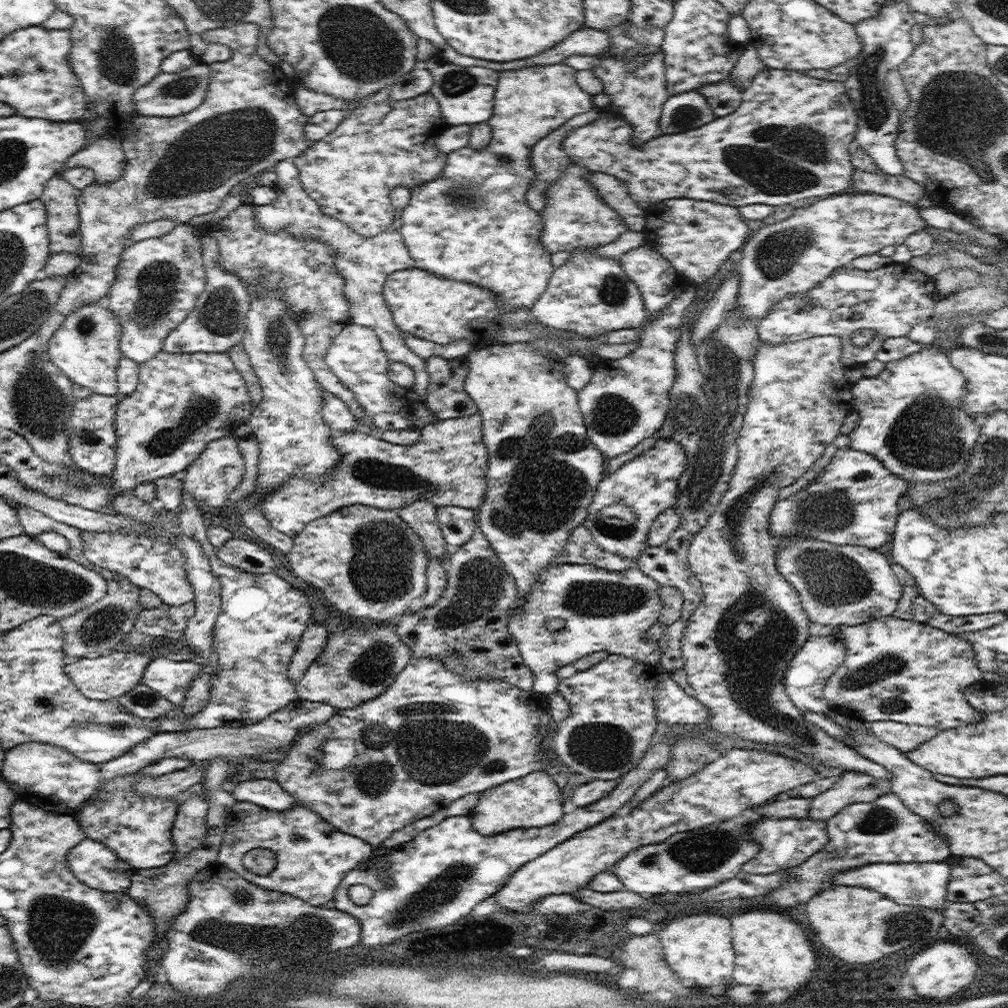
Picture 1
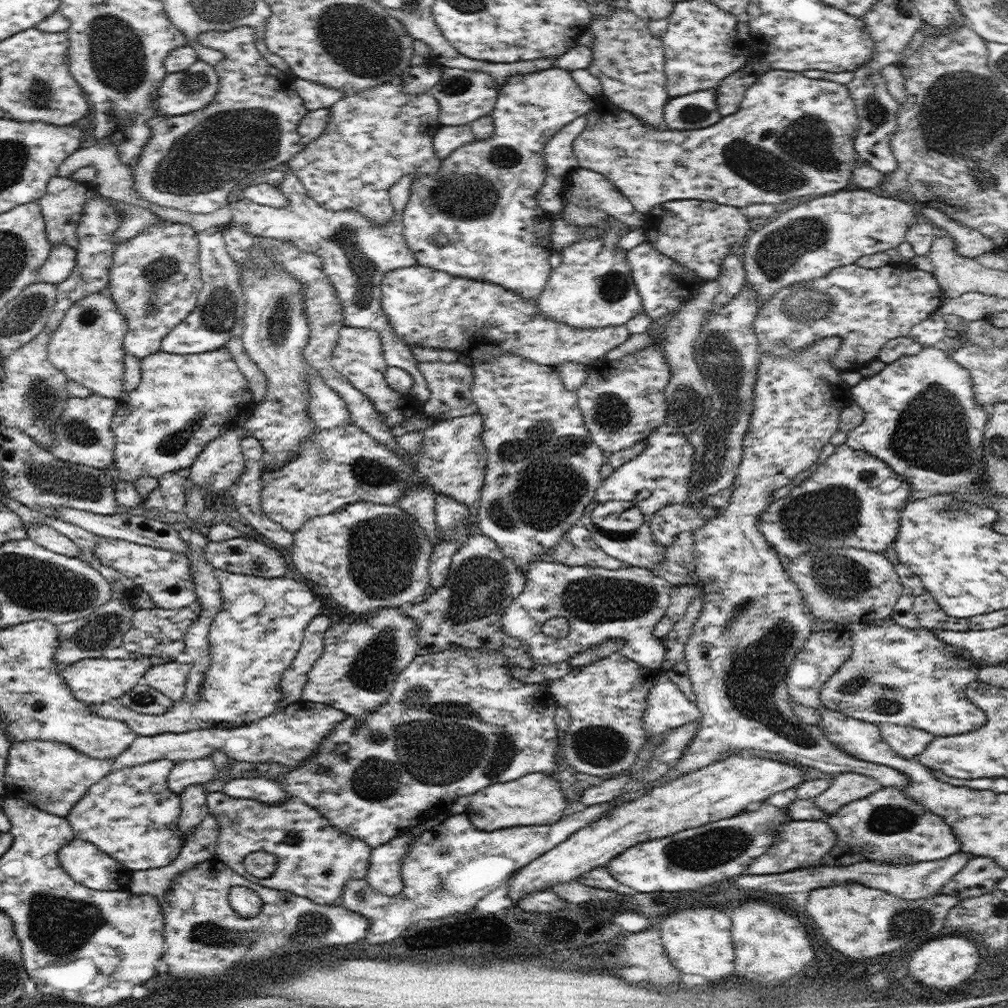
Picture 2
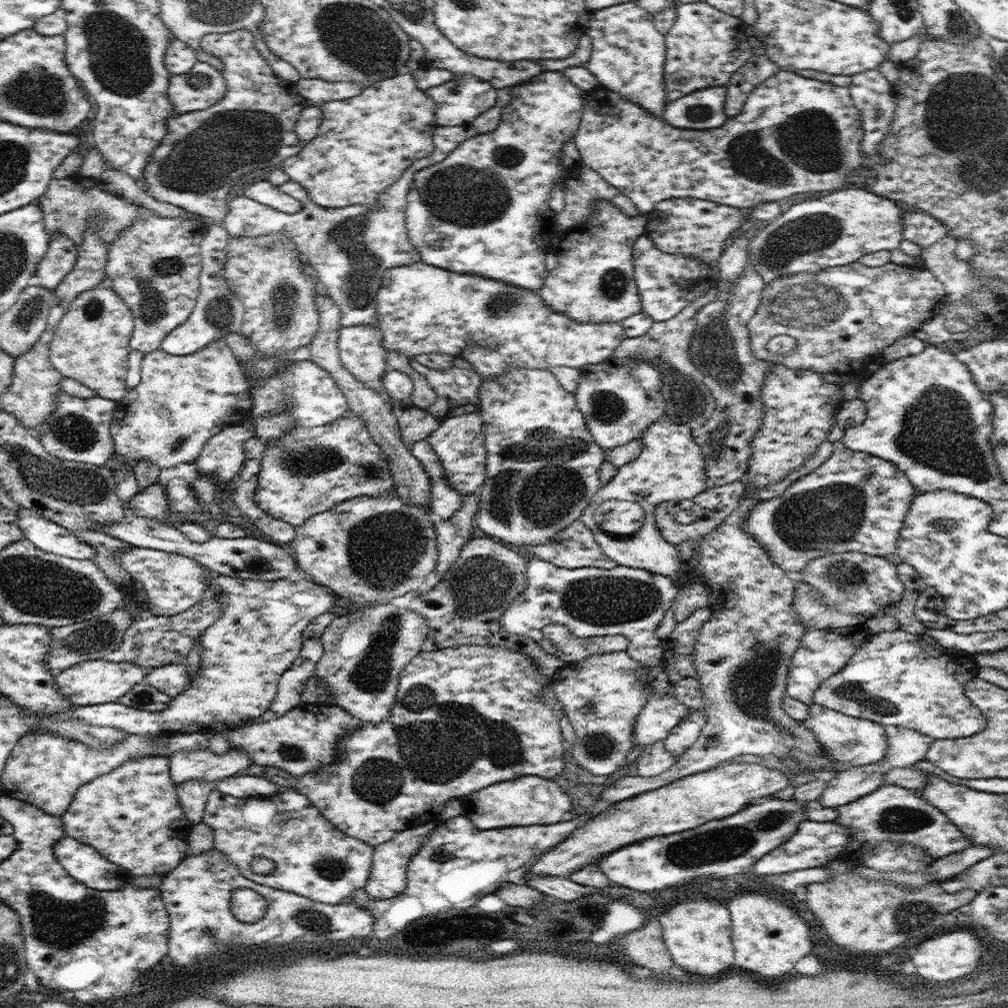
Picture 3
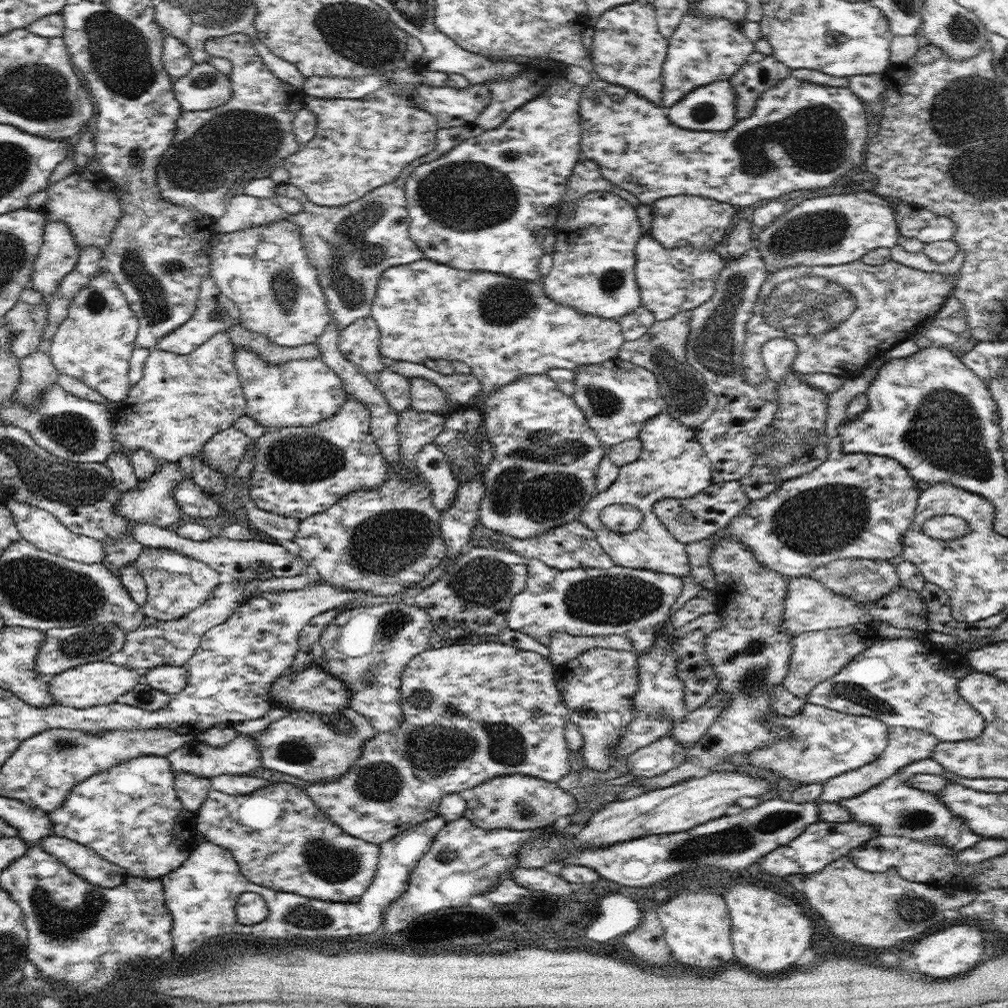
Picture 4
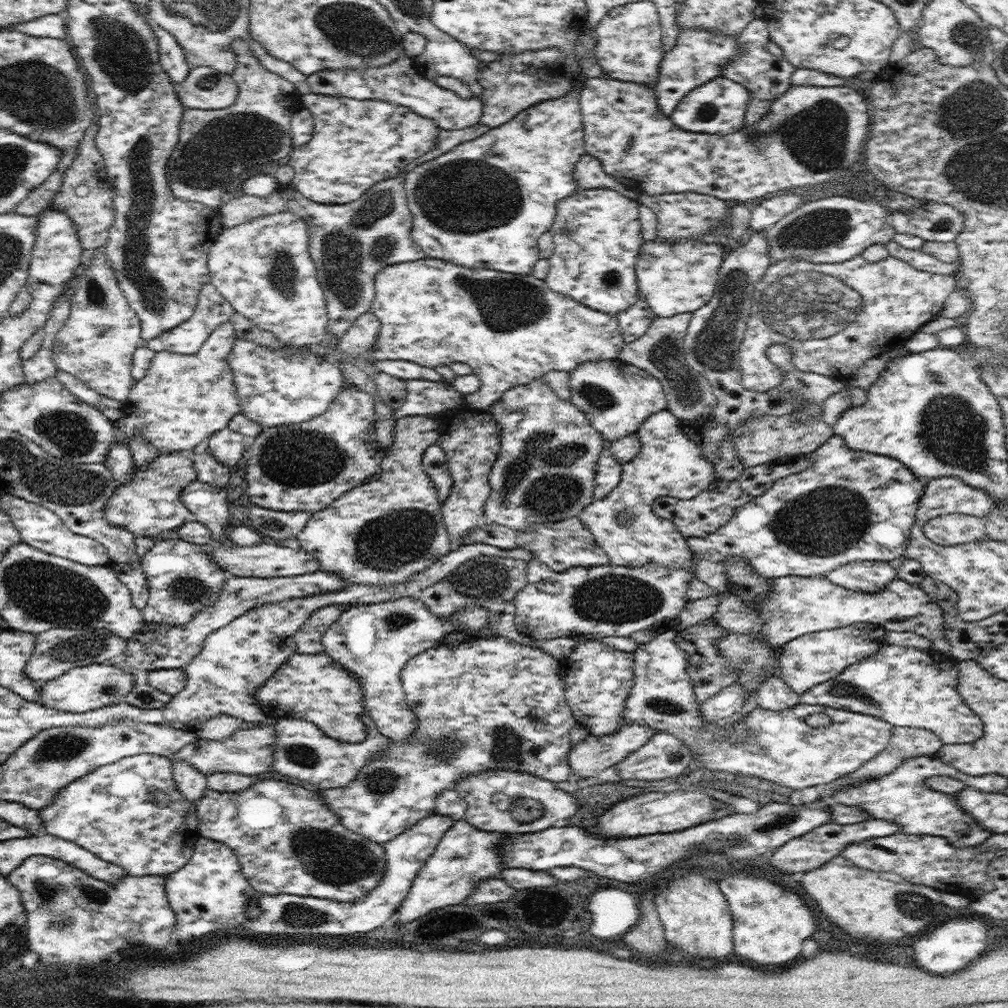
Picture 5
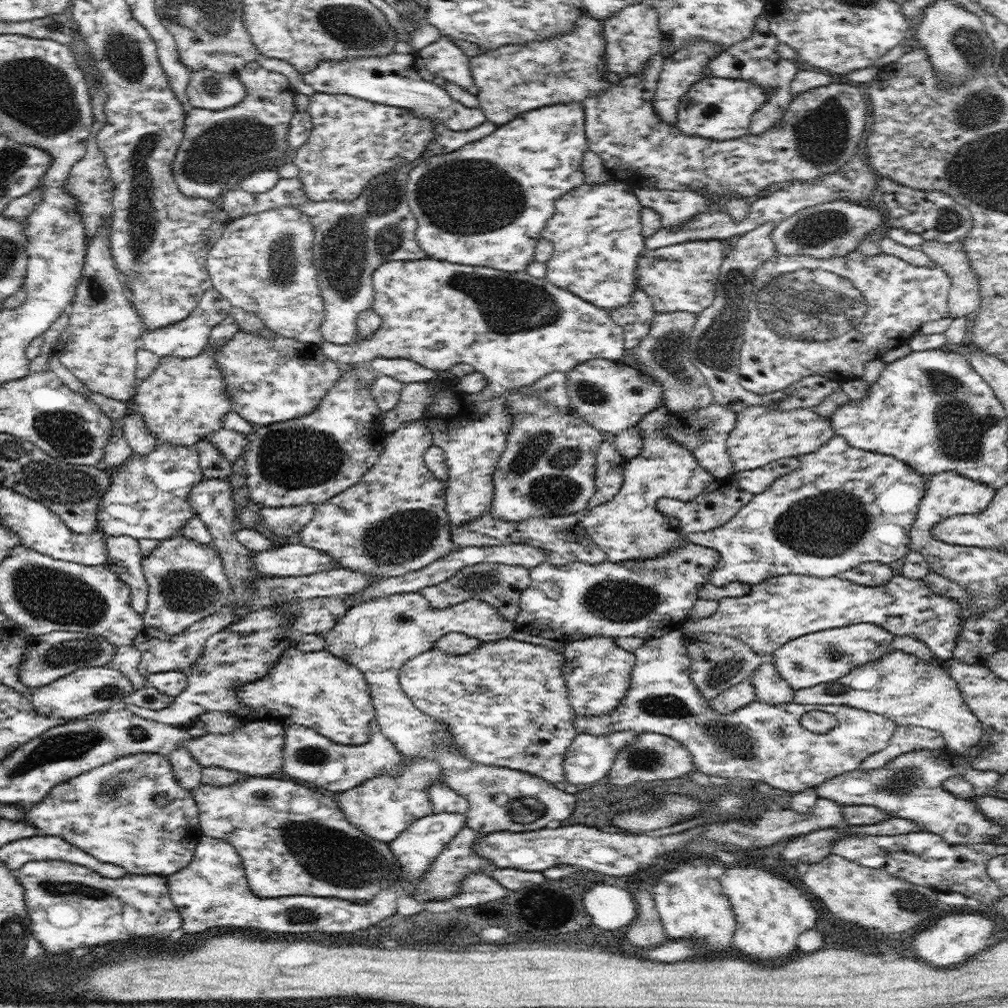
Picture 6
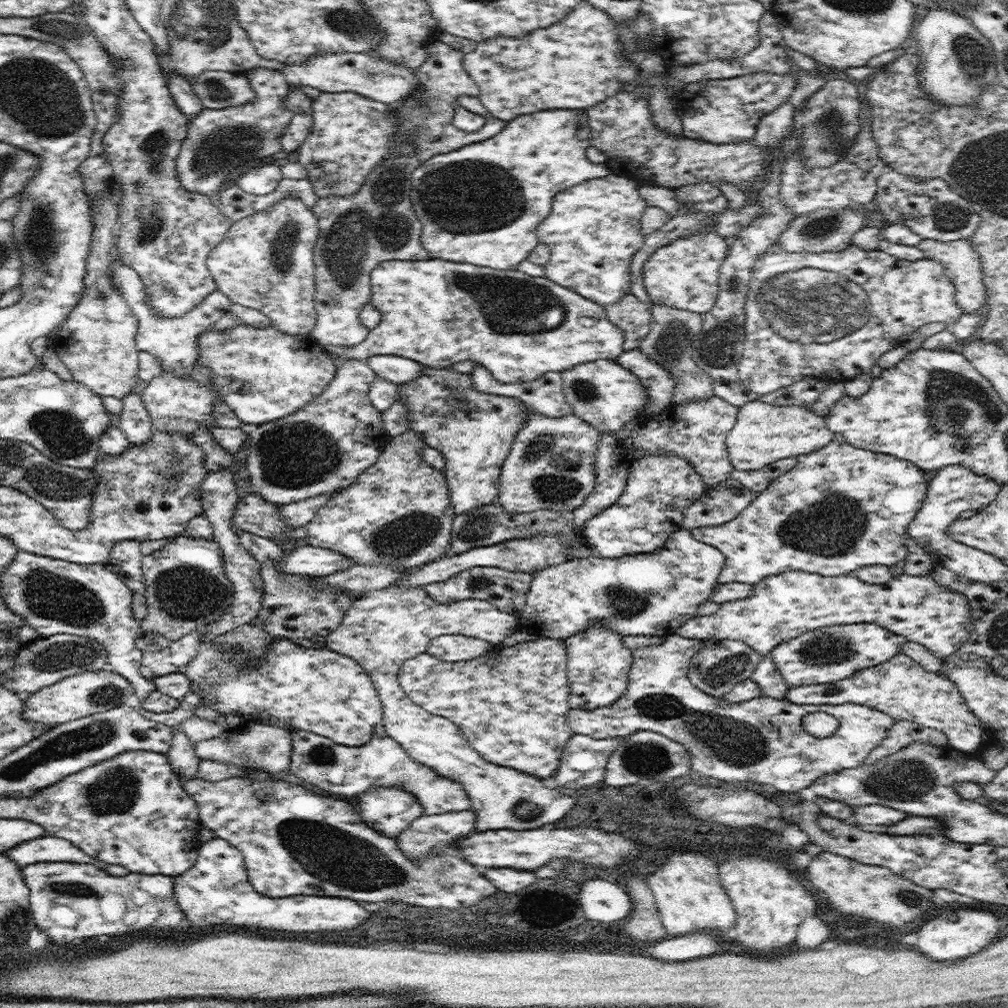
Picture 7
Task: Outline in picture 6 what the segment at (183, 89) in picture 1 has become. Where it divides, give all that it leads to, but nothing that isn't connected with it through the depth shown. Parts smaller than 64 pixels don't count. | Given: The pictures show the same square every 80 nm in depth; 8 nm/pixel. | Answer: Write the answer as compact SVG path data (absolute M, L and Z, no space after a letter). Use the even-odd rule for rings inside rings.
M204 69L193 71L187 93L193 107L222 111L238 104L247 90L237 75Z

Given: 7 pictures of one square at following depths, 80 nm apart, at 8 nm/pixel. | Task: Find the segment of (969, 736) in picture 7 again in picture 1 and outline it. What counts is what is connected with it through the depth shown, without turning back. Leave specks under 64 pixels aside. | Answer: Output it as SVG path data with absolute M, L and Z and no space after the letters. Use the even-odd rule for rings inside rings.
M883 616L864 624L842 625L839 633L847 646L846 660L825 682L824 698L835 713L859 721L895 721L910 725L932 726L938 732L962 726L974 726L982 721L982 712L975 711L966 700L965 690L981 679L972 643L958 634L896 616Z

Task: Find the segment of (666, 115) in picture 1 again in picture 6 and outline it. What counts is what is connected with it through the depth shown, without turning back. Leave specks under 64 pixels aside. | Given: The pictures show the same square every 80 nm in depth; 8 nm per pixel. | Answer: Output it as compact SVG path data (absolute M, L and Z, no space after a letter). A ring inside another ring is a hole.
M702 76L680 98L676 125L684 134L697 134L720 141L740 138L751 134L752 115L766 101L767 92L758 83L728 77Z

